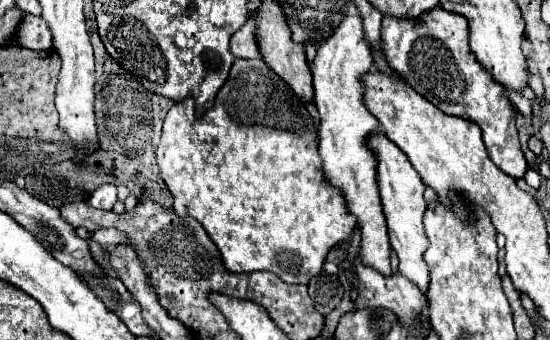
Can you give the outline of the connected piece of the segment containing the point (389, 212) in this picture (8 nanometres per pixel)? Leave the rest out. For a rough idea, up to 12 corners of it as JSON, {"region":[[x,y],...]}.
{"region":[[382,133],[370,137],[390,245],[426,295],[424,183]]}

